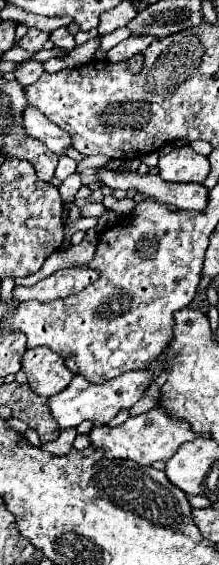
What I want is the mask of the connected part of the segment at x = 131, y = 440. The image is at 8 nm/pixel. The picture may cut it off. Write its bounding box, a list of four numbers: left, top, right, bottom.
[89,406,199,464]

